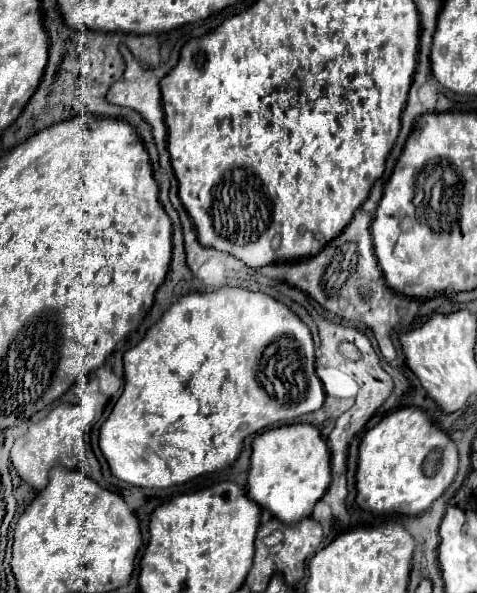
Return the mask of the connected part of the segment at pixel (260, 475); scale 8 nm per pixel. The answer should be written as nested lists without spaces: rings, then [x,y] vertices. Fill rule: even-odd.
[[[287,424],[271,428],[253,440],[247,494],[283,524],[307,518],[315,502],[331,484],[331,458],[325,438],[315,424]]]

